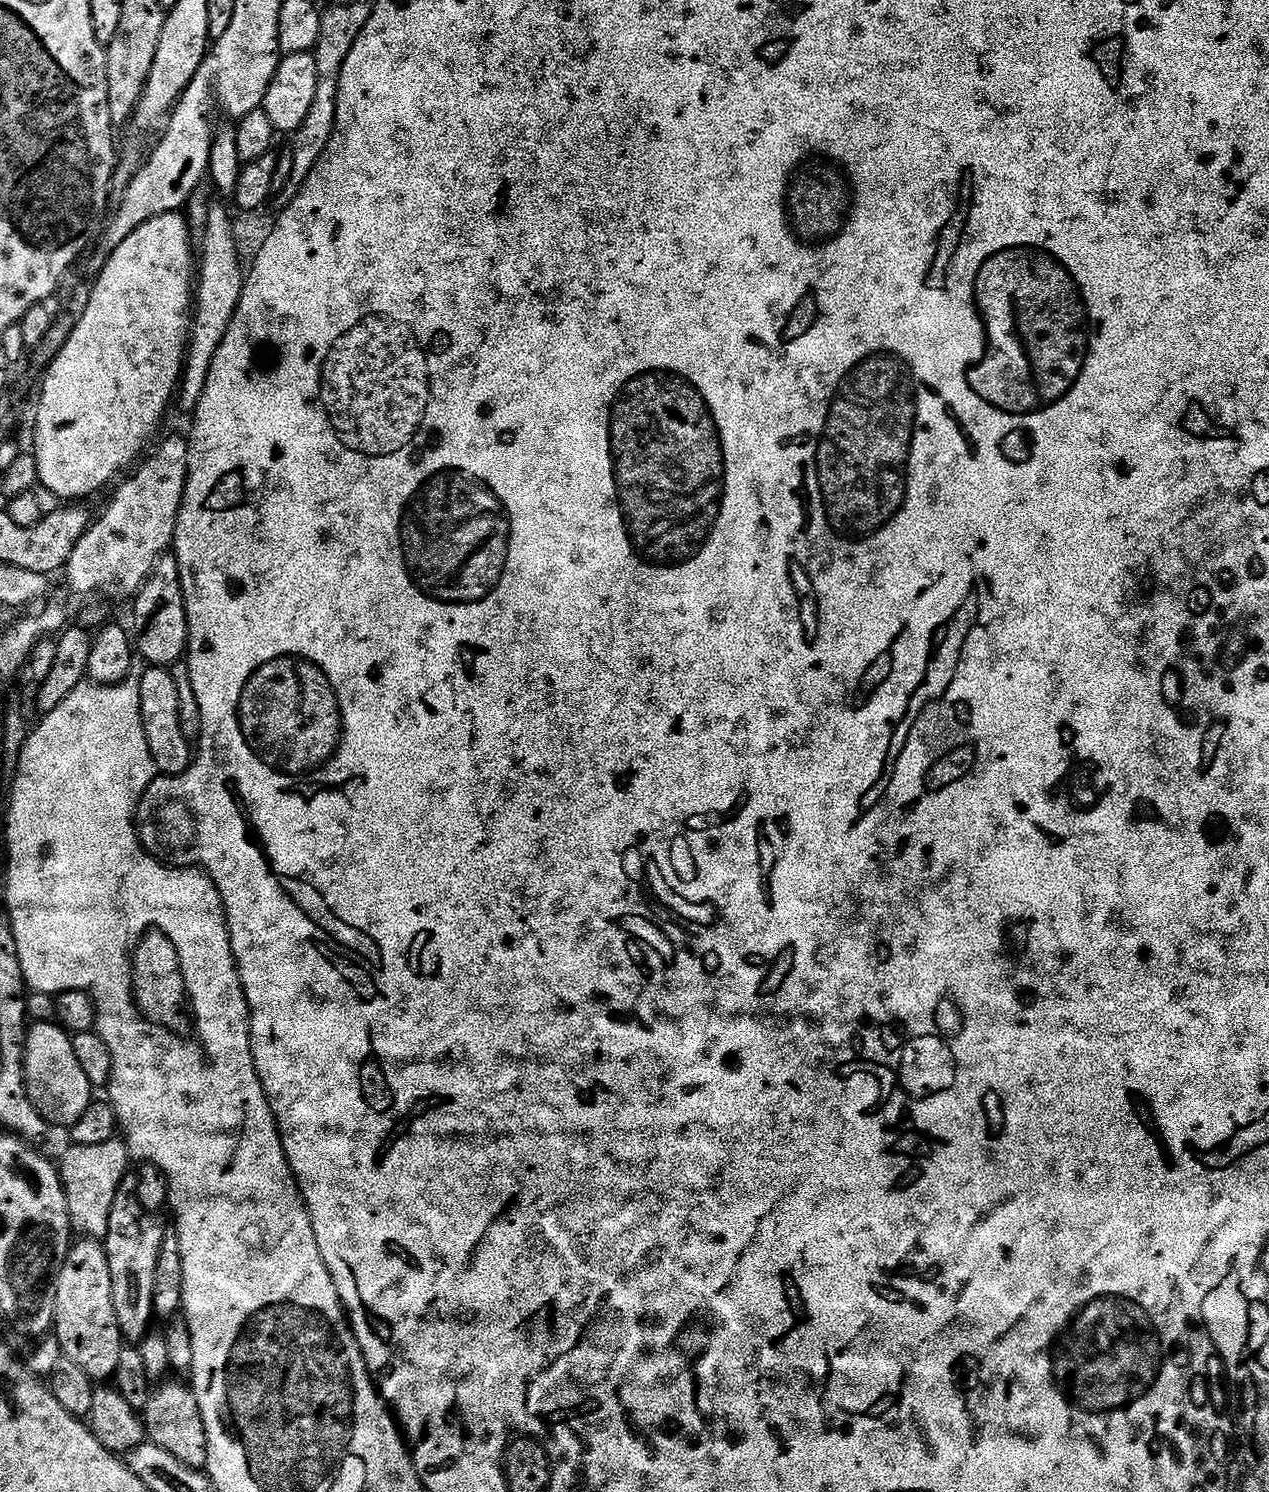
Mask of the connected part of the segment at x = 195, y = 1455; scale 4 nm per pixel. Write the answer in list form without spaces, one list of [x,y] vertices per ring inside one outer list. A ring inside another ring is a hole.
[[[164,1382],[142,1408],[142,1419],[147,1439],[166,1450],[187,1468],[204,1470],[208,1467],[208,1443],[206,1426],[198,1406],[198,1398],[187,1383],[168,1384]]]

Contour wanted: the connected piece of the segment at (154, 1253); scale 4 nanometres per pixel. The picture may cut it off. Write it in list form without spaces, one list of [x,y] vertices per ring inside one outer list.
[[[125,1176],[120,1184],[114,1206],[110,1210],[108,1234],[102,1241],[110,1262],[110,1278],[114,1286],[114,1314],[125,1341],[132,1346],[139,1345],[149,1335],[151,1328],[148,1327],[154,1321],[154,1270],[158,1270],[158,1254],[166,1231],[165,1225],[160,1225],[144,1209],[144,1204],[136,1193],[134,1176]]]

